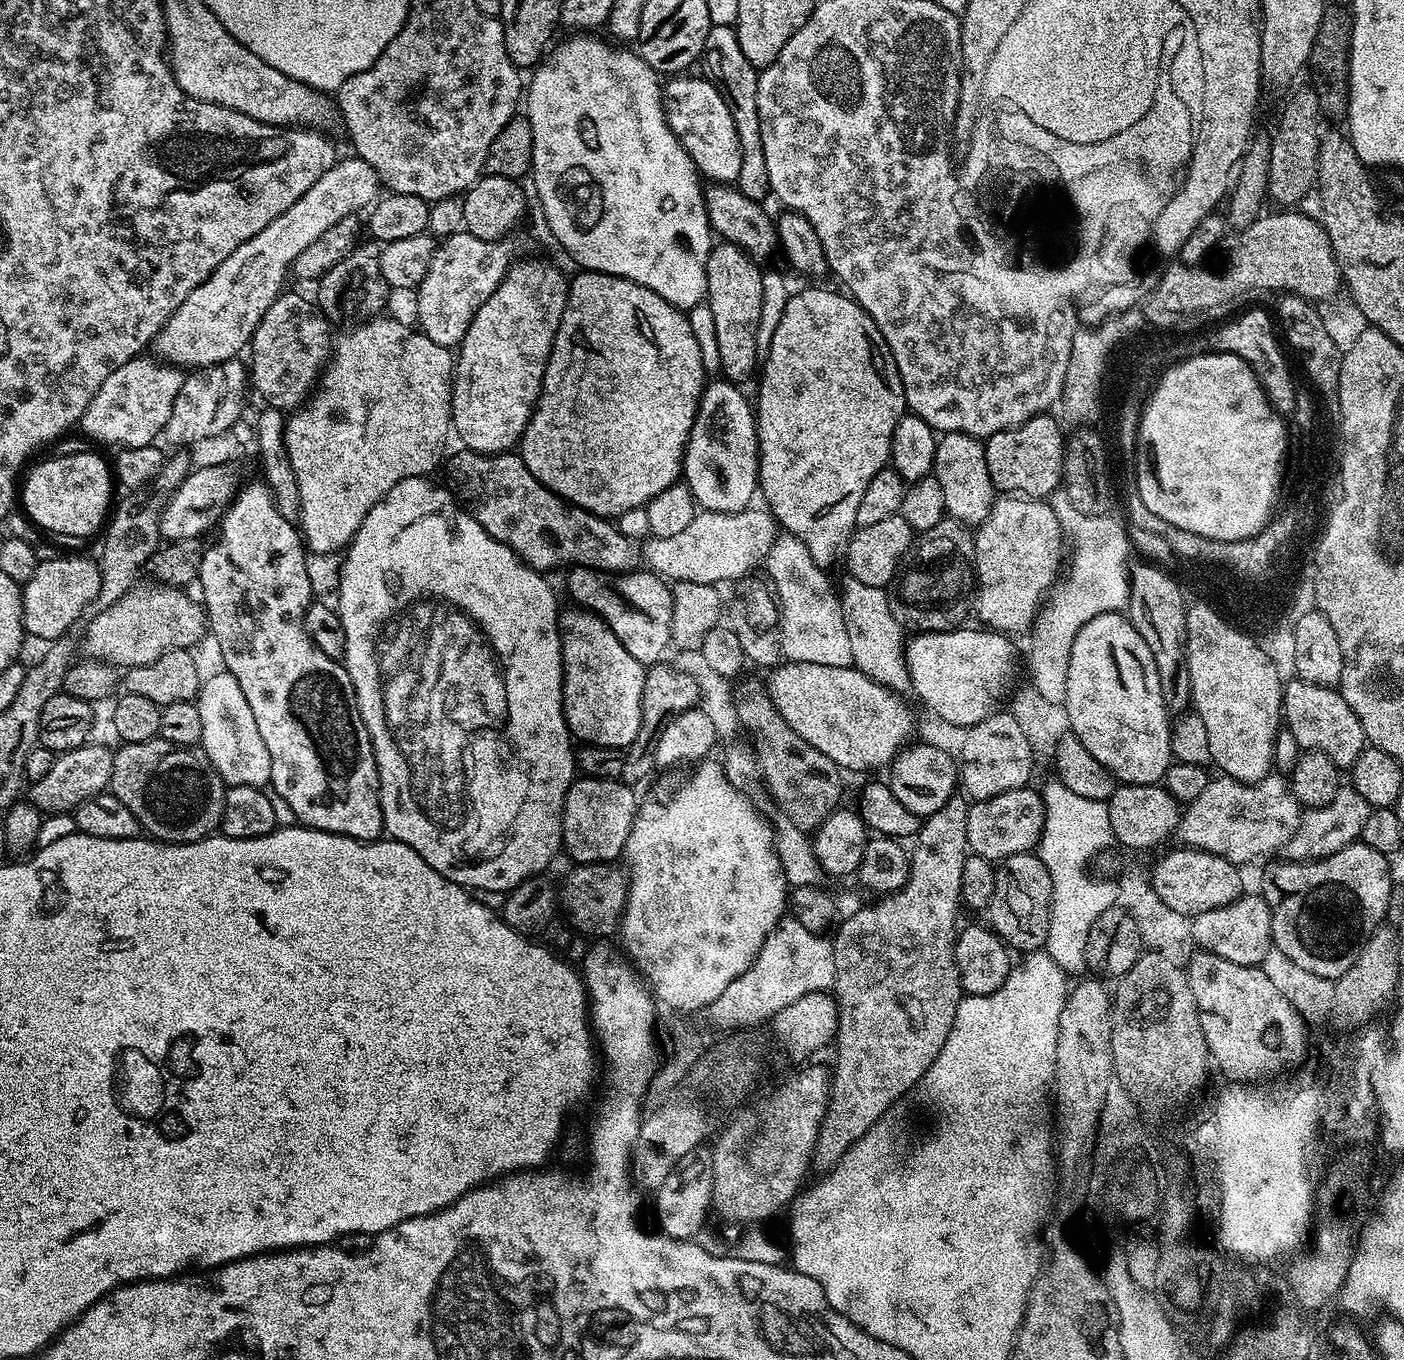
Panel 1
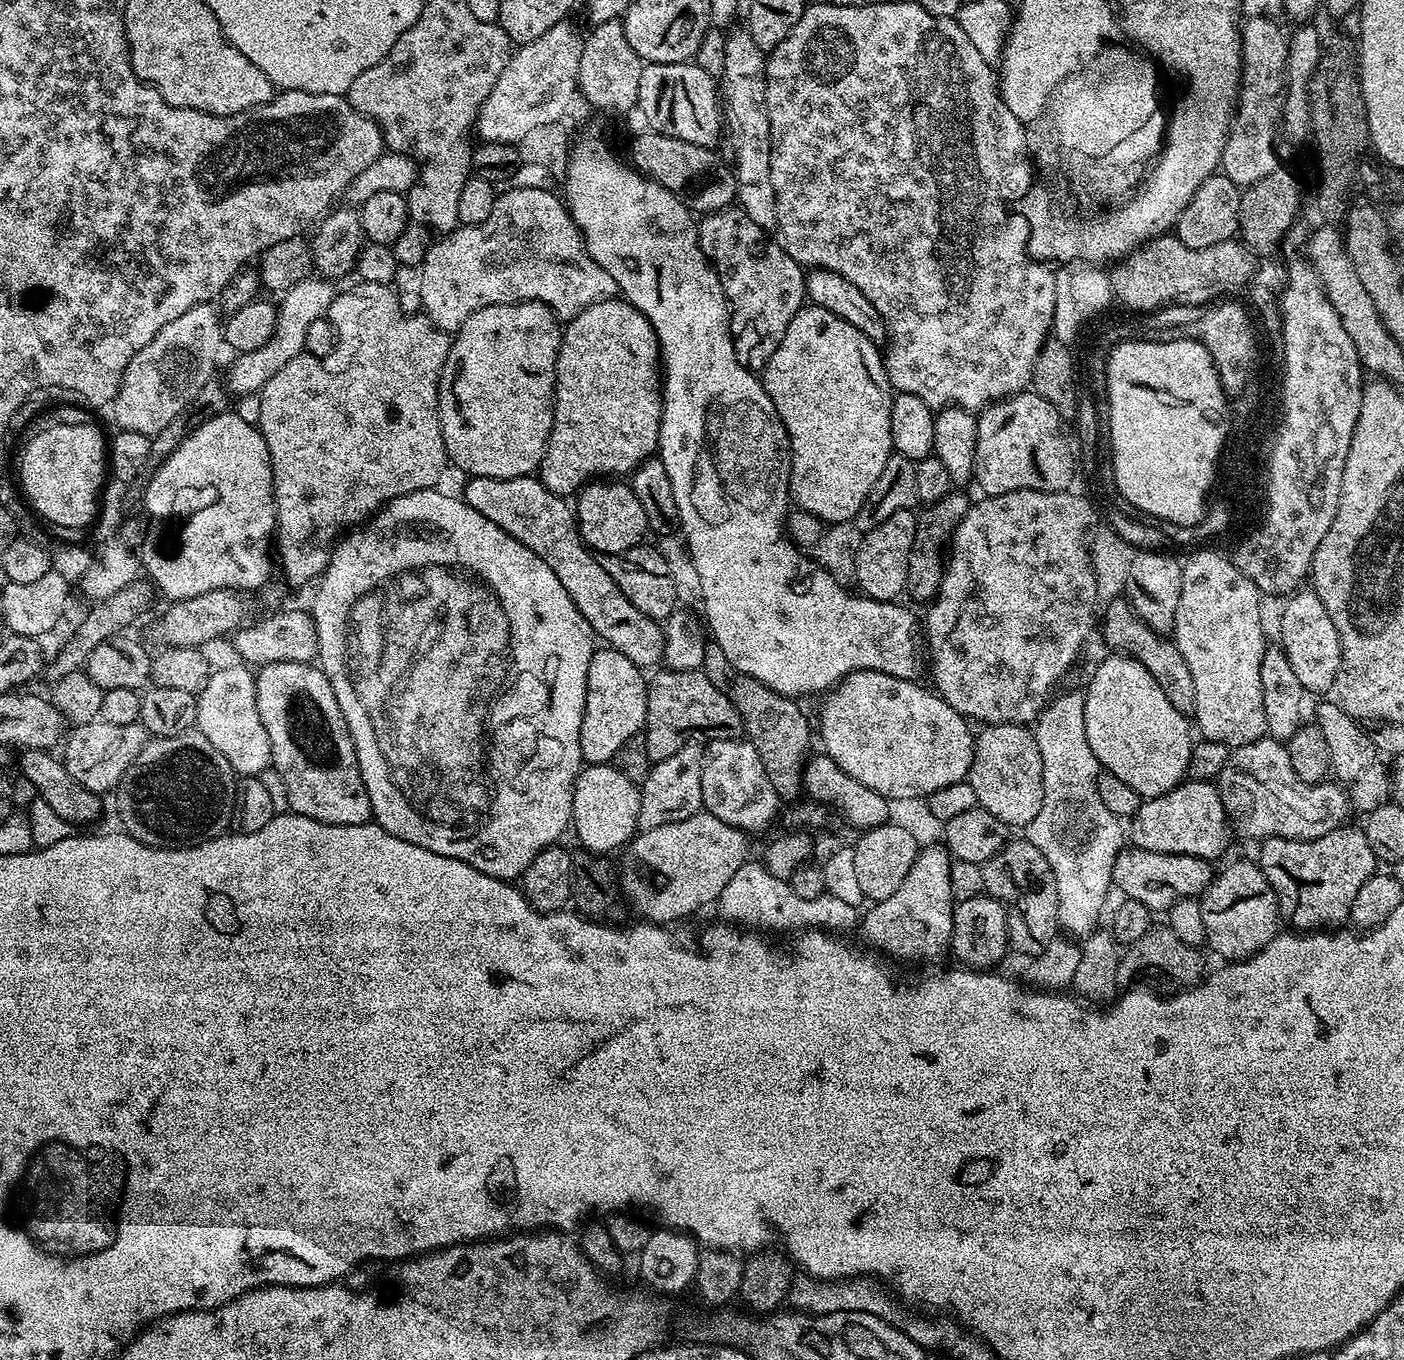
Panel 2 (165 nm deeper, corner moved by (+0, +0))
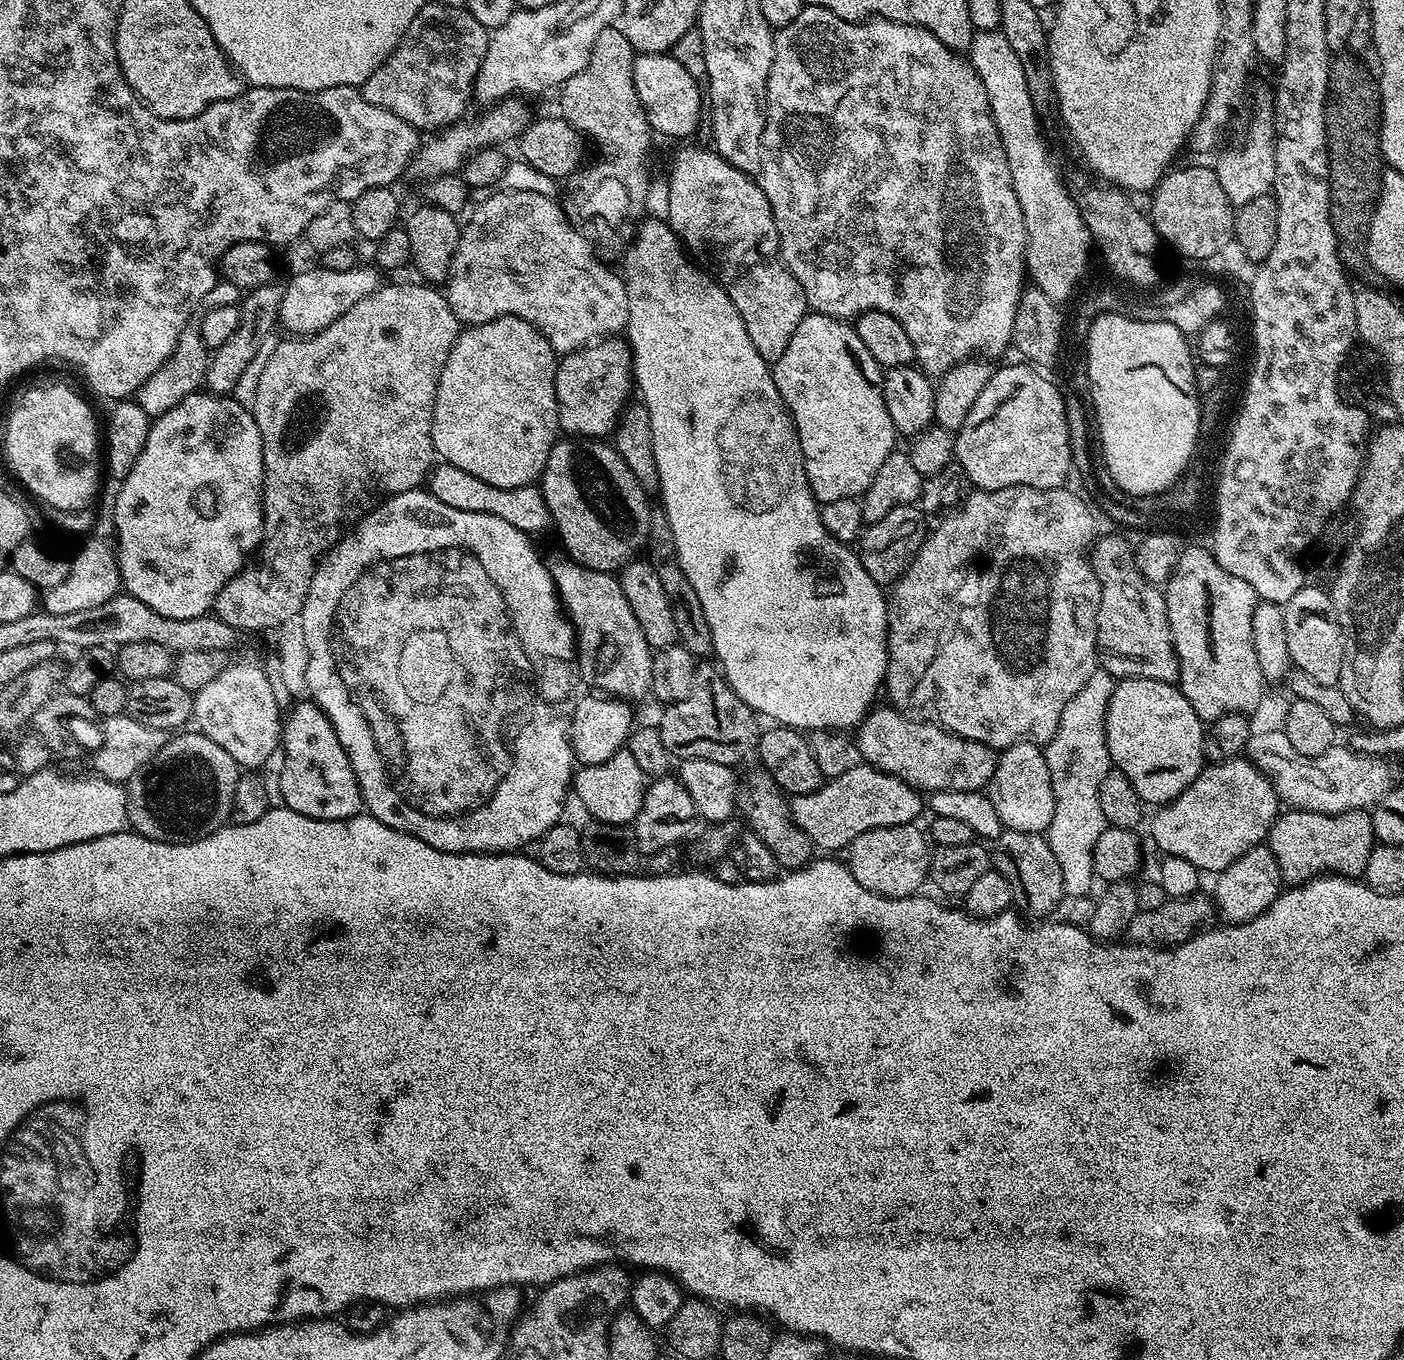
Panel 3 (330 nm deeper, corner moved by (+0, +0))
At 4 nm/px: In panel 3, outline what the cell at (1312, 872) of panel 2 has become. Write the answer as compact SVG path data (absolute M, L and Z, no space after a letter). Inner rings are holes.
M1364 810L1338 814L1281 811L1268 832L1266 841L1278 862L1281 881L1285 885L1307 884L1318 876L1363 877L1366 862L1377 843L1372 817Z

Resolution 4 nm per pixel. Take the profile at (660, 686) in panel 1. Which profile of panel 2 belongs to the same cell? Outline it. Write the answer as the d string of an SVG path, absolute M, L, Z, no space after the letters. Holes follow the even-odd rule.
M662 668L653 675L654 678L651 677L648 683L647 714L643 729L646 752L653 763L670 757L692 739L735 739L743 731L741 716L734 704L710 682L703 669L674 671Z

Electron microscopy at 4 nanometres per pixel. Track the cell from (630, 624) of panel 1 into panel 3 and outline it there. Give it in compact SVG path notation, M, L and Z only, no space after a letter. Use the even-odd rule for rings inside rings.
M437 463L433 467L427 481L427 491L432 493L438 502L446 502L446 506L454 506L454 510L470 510L474 514L490 514L494 518L502 518L502 522L510 522L525 534L549 531L552 515L546 506L546 498L539 487L527 484L517 488L490 486L490 482L482 482L482 478L474 478L467 470L458 470L458 466Z

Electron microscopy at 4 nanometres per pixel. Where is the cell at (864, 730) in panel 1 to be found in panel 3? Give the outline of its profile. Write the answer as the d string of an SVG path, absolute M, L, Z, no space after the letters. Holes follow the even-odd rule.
M895 706L887 707L873 707L858 725L856 744L860 747L859 759L863 763L897 776L924 794L938 790L978 792L987 789L996 768L997 753L993 749L982 742L955 736L931 719L911 720L907 711Z

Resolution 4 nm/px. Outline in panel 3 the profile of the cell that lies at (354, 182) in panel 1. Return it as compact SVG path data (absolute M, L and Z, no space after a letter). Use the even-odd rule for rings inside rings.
M509 98L502 100L498 104L485 107L485 112L477 120L472 120L469 124L457 122L441 131L432 141L421 143L417 153L412 157L411 164L406 172L410 177L425 182L434 180L442 175L459 173L464 167L468 157L473 156L478 150L493 146L504 146L507 140L515 141L520 133L528 127L530 115L525 101L520 98Z

